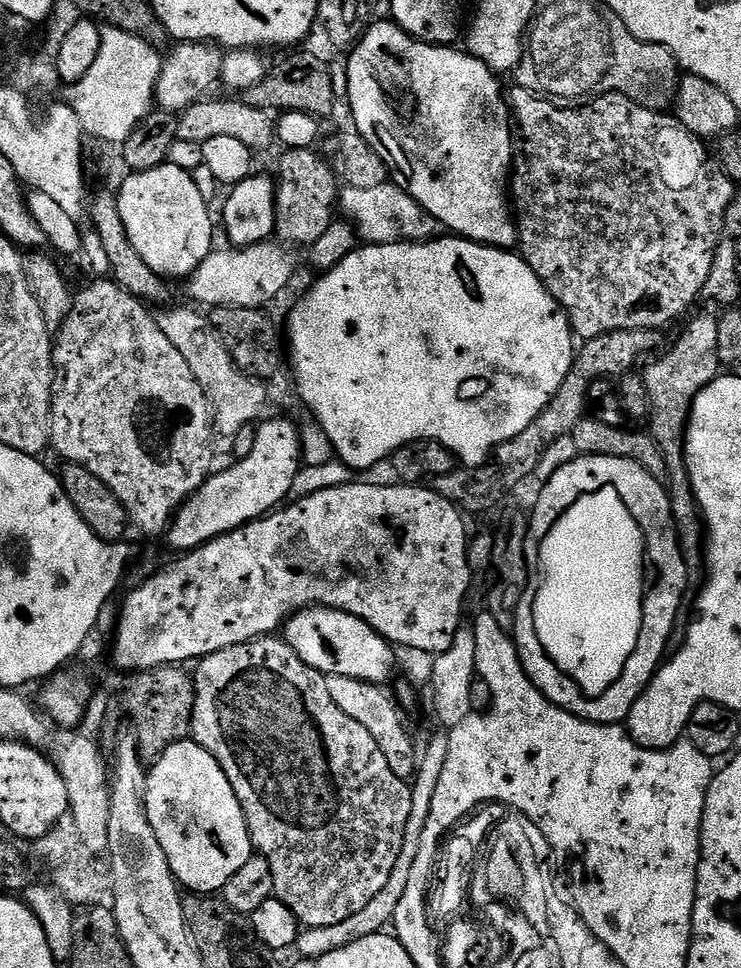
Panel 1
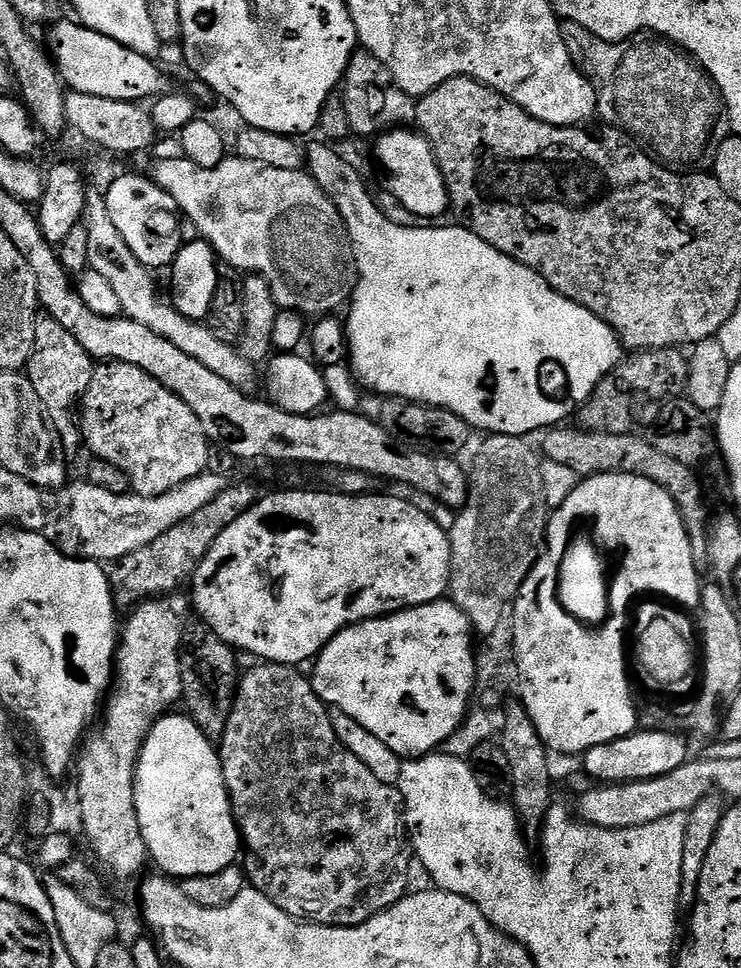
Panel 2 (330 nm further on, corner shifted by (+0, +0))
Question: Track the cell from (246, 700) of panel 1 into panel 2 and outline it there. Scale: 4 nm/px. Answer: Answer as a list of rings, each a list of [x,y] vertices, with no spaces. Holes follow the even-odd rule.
[[[260,662],[243,673],[240,677],[240,686],[236,689],[236,701],[228,719],[224,736],[218,742],[220,765],[224,781],[228,787],[228,797],[232,800],[232,812],[236,816],[236,823],[242,833],[243,843],[248,844],[248,864],[246,876],[251,887],[257,888],[274,906],[290,914],[295,920],[303,920],[309,924],[333,924],[334,926],[358,926],[370,918],[374,918],[382,910],[394,906],[409,891],[408,871],[414,865],[414,849],[408,830],[404,796],[399,787],[382,782],[362,758],[354,758],[344,749],[344,744],[334,734],[332,713],[328,705],[321,702],[314,690],[311,679],[304,676],[299,667],[286,664],[270,664]]]

